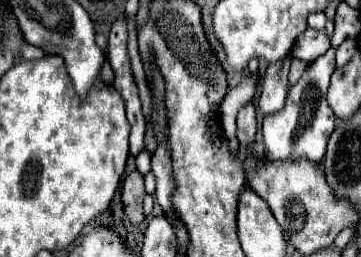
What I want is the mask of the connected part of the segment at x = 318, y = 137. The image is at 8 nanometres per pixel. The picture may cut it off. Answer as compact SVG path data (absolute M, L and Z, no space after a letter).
M330 47L322 57L306 67L296 85L288 89L288 99L276 115L264 117L264 145L268 159L288 159L288 157L306 157L314 163L320 163L326 155L326 143L330 133L334 131L336 115L332 115L332 107L328 107L326 93L330 75L336 69L334 63L334 47Z

